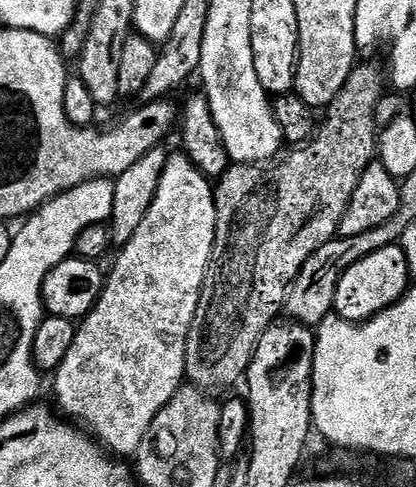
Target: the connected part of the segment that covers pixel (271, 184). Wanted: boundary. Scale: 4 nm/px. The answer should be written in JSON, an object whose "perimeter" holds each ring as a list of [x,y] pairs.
{"perimeter":[[[367,62],[364,66],[363,63],[356,65],[355,69],[351,71],[349,80],[345,80],[345,88],[341,88],[341,92],[337,92],[334,100],[325,107],[324,114],[327,115],[324,116],[323,122],[321,118],[318,123],[317,129],[313,134],[313,140],[292,145],[290,148],[276,154],[274,158],[266,158],[263,162],[241,162],[228,165],[227,171],[214,183],[215,207],[217,208],[215,247],[211,253],[210,267],[199,293],[197,312],[187,337],[187,351],[185,352],[185,360],[187,361],[185,378],[190,385],[198,386],[200,390],[216,392],[215,390],[223,390],[226,386],[233,385],[238,378],[240,381],[246,375],[249,364],[253,360],[253,352],[257,348],[261,336],[271,327],[272,322],[280,317],[280,307],[286,303],[287,293],[291,290],[293,280],[301,272],[305,260],[309,260],[309,256],[313,256],[313,252],[317,252],[317,248],[321,248],[326,242],[331,241],[332,238],[338,235],[341,216],[345,216],[345,208],[349,206],[349,200],[353,196],[353,188],[357,188],[357,180],[361,180],[365,168],[369,168],[377,158],[377,109],[379,107],[379,99],[385,93],[383,82],[385,86],[384,75],[383,78],[379,75],[379,70],[373,63]]]}

